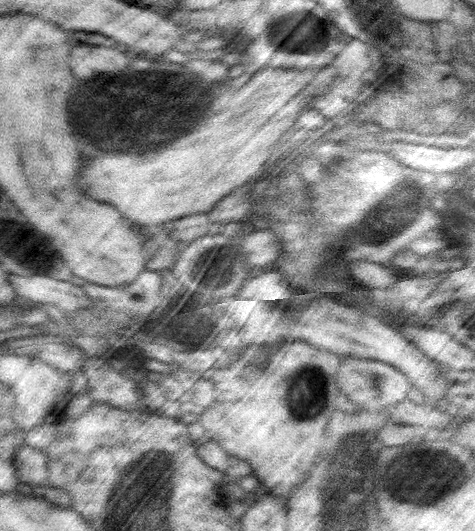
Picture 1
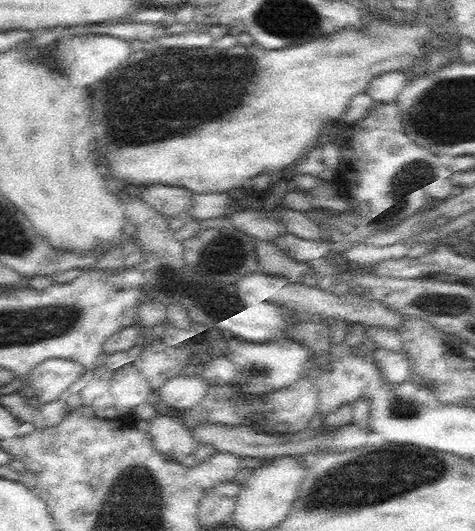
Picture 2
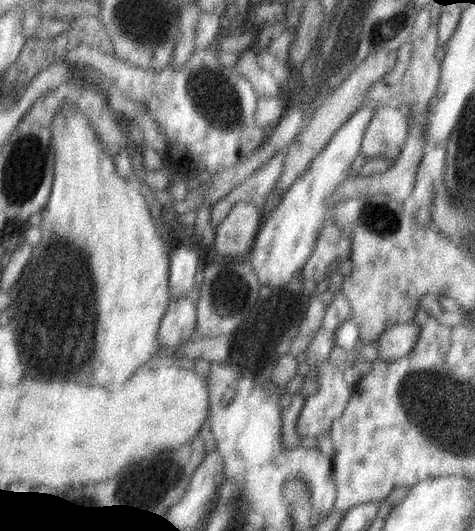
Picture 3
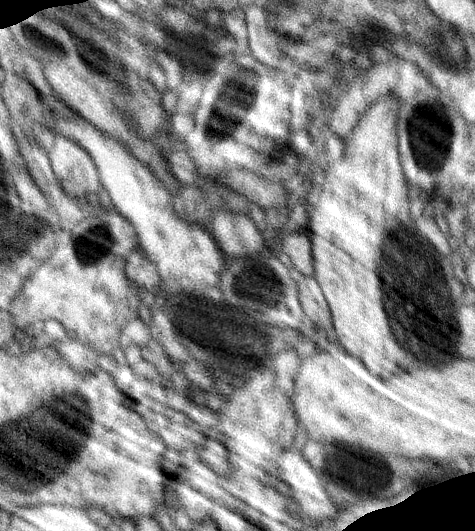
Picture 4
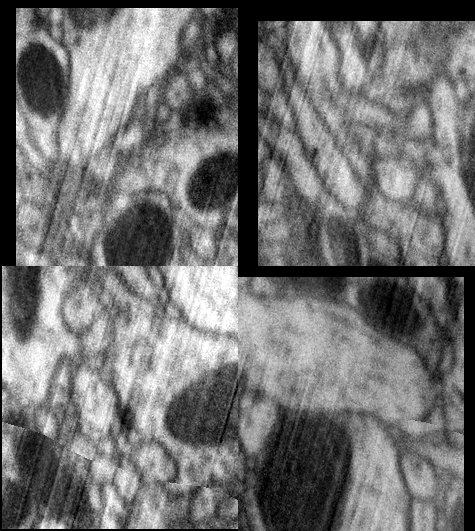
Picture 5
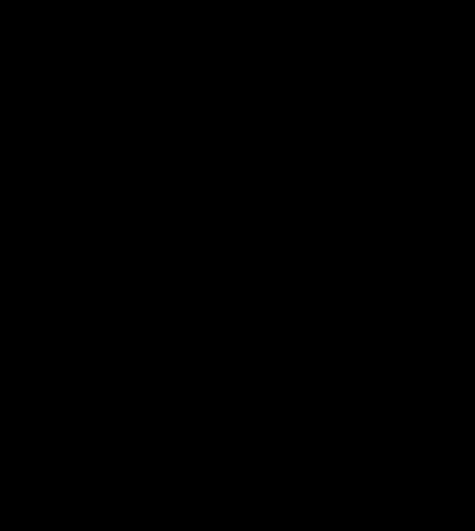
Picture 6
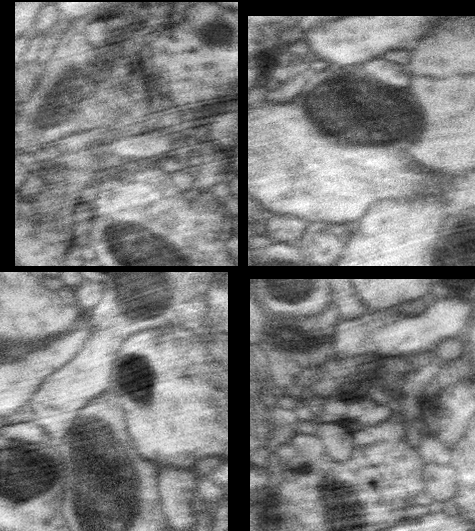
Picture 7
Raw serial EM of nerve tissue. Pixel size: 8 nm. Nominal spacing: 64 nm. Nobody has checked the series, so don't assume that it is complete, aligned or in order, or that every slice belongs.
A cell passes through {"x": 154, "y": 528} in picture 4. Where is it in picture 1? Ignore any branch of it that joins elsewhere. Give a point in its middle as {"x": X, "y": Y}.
{"x": 31, "y": 468}

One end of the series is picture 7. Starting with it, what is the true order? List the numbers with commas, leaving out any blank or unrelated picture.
7, 1, 4, 3, 5, 2

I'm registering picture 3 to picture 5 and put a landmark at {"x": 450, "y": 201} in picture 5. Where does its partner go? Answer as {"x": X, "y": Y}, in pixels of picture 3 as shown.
{"x": 439, "y": 115}

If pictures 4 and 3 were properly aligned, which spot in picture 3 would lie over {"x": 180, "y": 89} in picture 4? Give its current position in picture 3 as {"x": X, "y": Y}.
{"x": 275, "y": 74}

